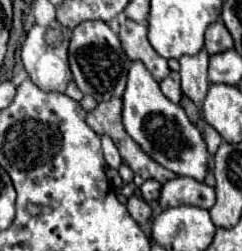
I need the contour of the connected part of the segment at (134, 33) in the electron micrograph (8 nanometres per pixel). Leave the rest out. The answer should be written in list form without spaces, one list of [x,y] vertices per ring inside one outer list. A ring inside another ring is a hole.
[[[122,19],[120,21],[120,43],[124,47],[124,53],[128,55],[128,59],[132,61],[140,61],[148,67],[148,71],[152,73],[152,77],[160,83],[168,73],[168,63],[166,59],[162,59],[152,45],[148,43],[146,37],[146,25],[136,23],[132,19]]]

